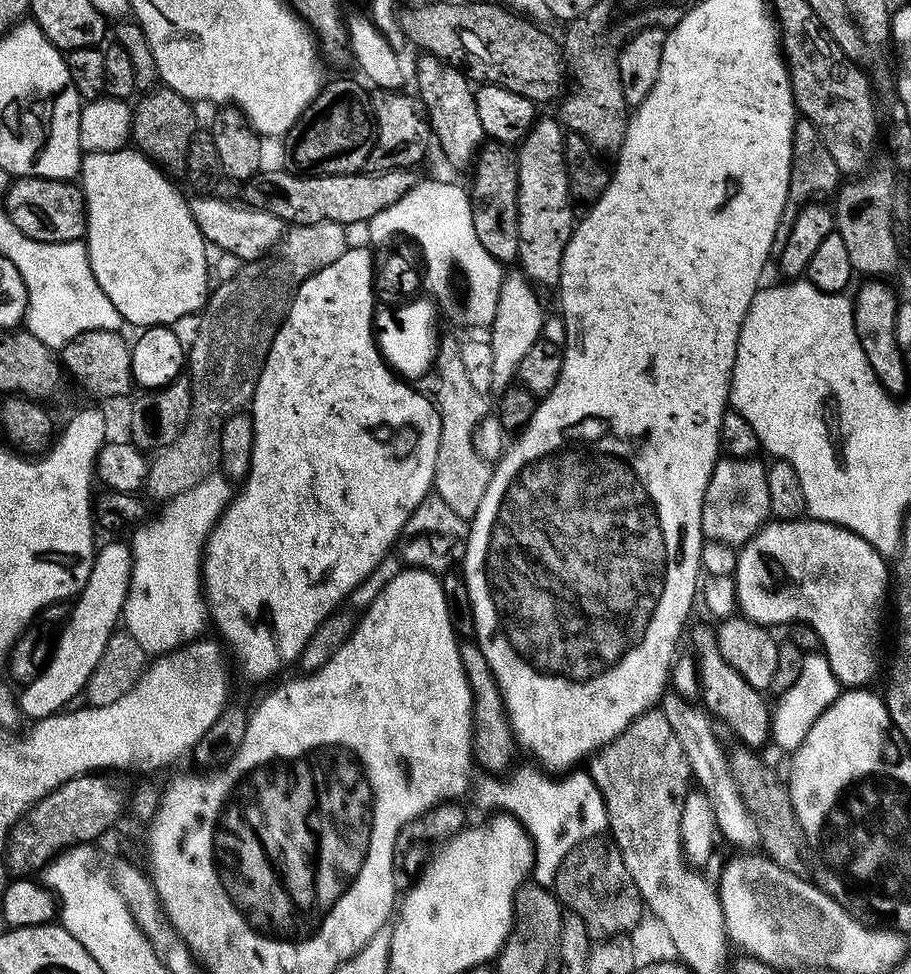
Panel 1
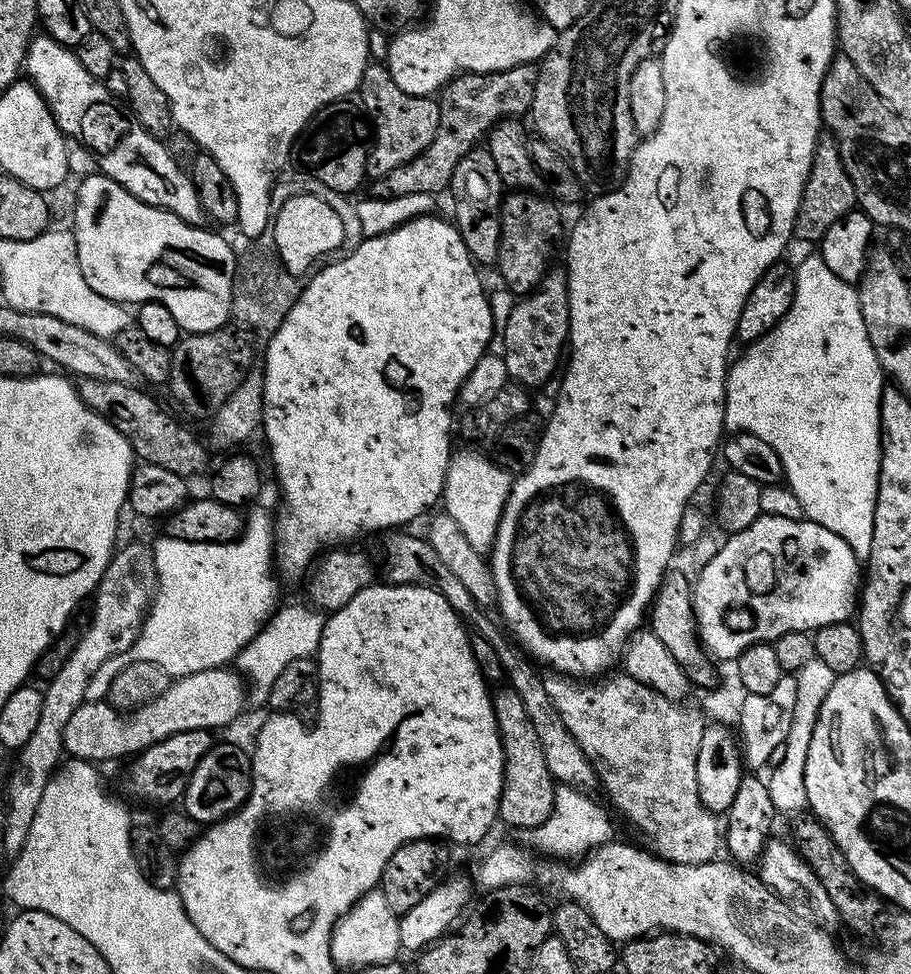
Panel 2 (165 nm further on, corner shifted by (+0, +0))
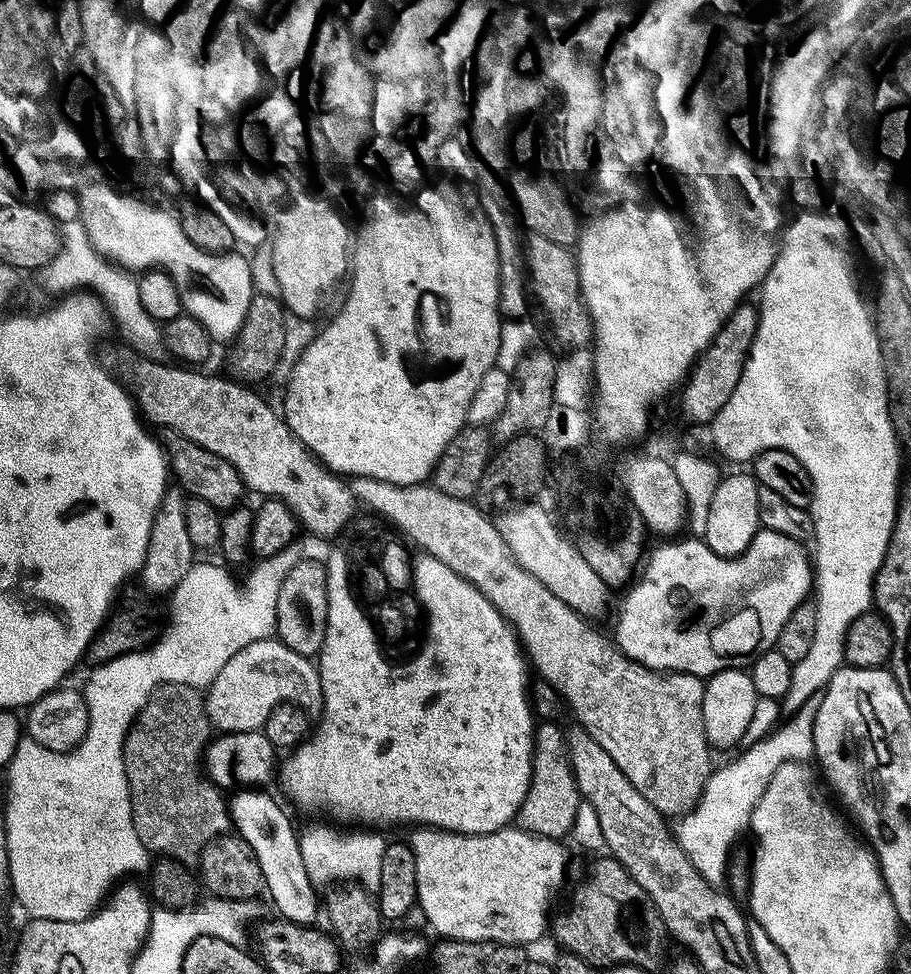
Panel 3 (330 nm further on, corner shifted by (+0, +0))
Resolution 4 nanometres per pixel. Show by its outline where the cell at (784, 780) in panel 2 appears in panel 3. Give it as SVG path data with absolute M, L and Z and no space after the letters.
M820 696L806 698L802 710L787 717L775 730L764 739L743 749L737 760L729 762L725 768L717 767L706 782L700 801L692 811L679 817L674 828L674 839L680 844L694 862L694 870L706 878L706 882L717 886L729 879L730 858L728 851L736 844L736 839L743 832L749 831L752 823L752 812L758 806L766 786L770 786L770 778L774 778L774 770L791 760L808 762L814 756L814 718L818 714Z

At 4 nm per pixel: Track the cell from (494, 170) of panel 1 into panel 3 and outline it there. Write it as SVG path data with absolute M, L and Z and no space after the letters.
M533 235L526 244L528 250L528 279L530 292L552 315L552 320L564 332L572 332L572 344L584 346L593 339L594 329L588 315L588 307L580 289L580 266L573 249L567 244L548 240L545 236Z

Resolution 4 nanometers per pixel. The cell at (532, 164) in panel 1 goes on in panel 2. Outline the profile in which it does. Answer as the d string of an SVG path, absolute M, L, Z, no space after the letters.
M552 266L545 272L536 289L515 301L506 320L502 331L505 338L503 358L509 377L529 390L543 389L544 384L555 377L561 367L569 330L568 273L563 267Z

